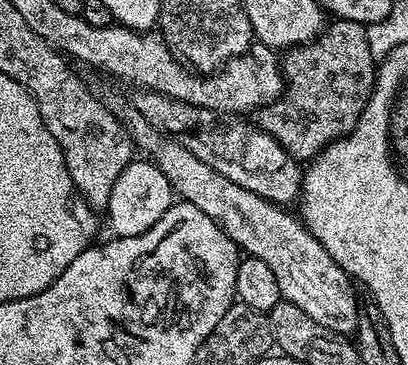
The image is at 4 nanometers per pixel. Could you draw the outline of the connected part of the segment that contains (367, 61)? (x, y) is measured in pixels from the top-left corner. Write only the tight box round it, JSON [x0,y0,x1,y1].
[255,18,377,161]

